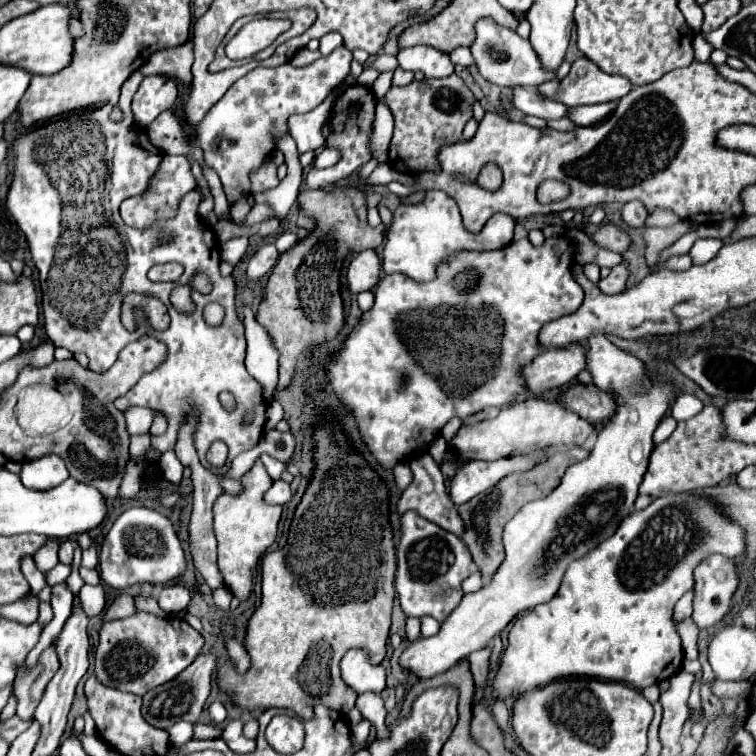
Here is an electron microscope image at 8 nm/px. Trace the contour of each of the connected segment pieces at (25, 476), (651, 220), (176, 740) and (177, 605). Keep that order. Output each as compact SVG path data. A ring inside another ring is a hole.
M44 456L40 460L30 460L22 464L20 472L22 484L30 490L50 490L58 484L62 484L68 478L68 470L64 466L64 460L60 456Z
M656 208L648 214L646 218L646 226L672 226L678 218L672 216L672 212L668 208Z
M176 722L176 724L172 724L172 728L166 728L166 732L168 732L170 744L180 746L180 744L190 740L190 736L192 736L192 724L188 724L188 722Z
M172 584L172 586L164 586L160 596L158 596L158 606L166 612L166 614L178 614L182 612L190 602L190 592L186 586L182 584Z

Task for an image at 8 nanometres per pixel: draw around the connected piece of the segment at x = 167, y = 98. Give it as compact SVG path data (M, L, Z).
M146 76L134 94L132 112L140 126L148 126L160 112L172 108L178 98L178 84L170 76Z

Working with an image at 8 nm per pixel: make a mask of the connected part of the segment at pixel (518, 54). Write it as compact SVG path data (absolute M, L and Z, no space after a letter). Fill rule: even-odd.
M480 20L476 24L476 40L470 50L480 74L496 86L540 86L542 82L556 78L556 72L548 72L540 64L540 58L528 40L520 38L508 28L500 28L500 24L494 20Z

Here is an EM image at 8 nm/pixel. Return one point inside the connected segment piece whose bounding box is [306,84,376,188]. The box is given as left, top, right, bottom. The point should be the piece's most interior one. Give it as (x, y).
(351, 117)

